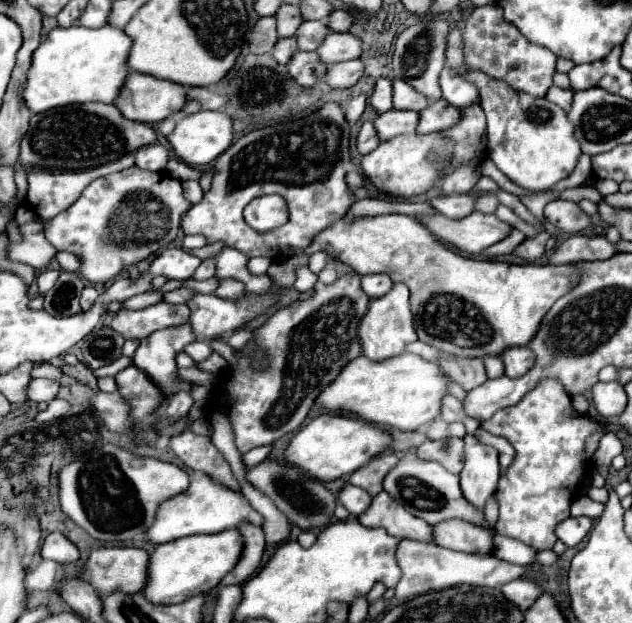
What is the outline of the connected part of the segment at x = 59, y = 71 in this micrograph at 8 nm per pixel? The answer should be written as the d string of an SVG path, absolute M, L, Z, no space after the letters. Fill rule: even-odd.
M78 25L70 29L52 29L48 39L42 41L36 49L32 67L28 71L28 81L24 87L24 101L28 109L32 113L42 113L72 103L112 103L130 73L130 47L132 39L122 29L112 25L106 25L102 29L88 29Z

